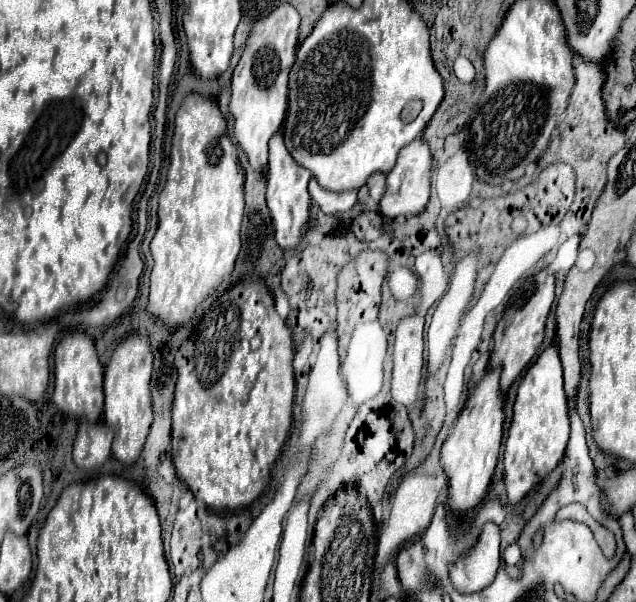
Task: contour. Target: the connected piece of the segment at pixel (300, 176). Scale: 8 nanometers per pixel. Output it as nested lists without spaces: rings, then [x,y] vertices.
[[[276,132],[270,140],[270,164],[268,164],[268,192],[266,202],[272,214],[272,224],[276,232],[276,242],[280,248],[296,248],[302,240],[304,226],[310,220],[310,194],[308,194],[308,182],[312,174],[302,168],[286,150],[282,132]]]

